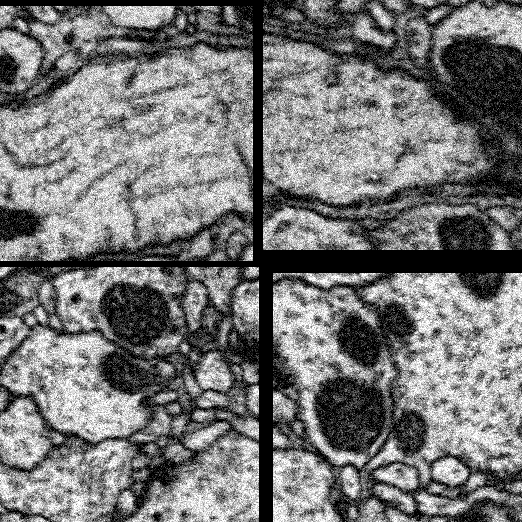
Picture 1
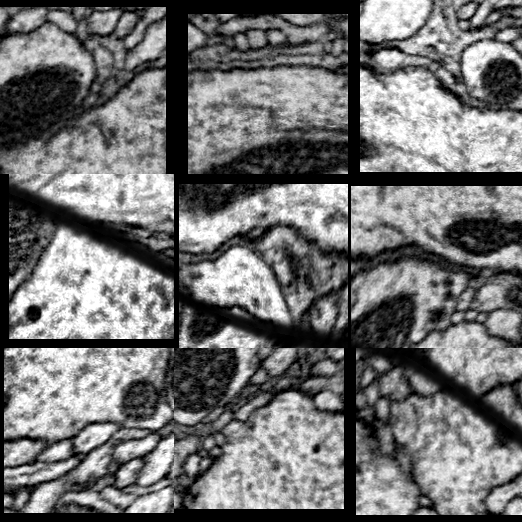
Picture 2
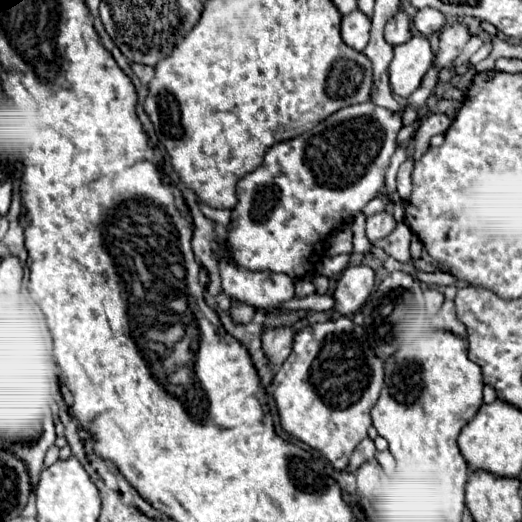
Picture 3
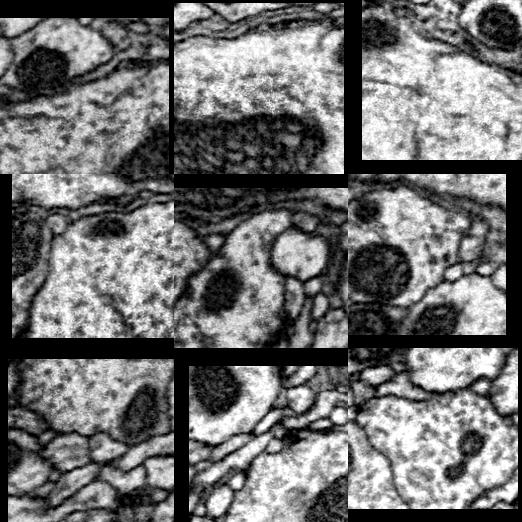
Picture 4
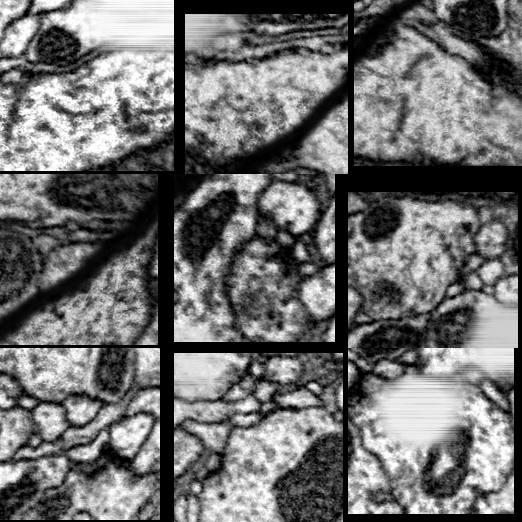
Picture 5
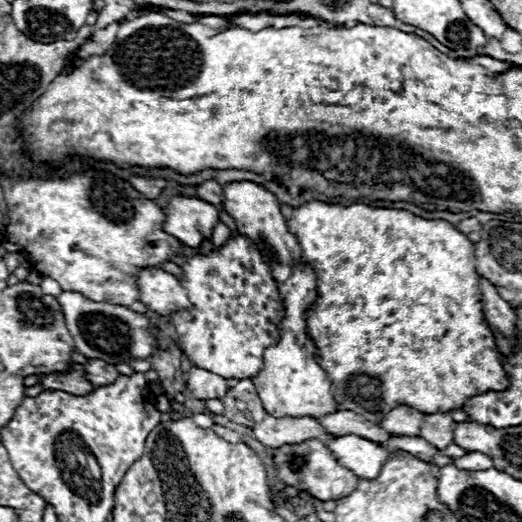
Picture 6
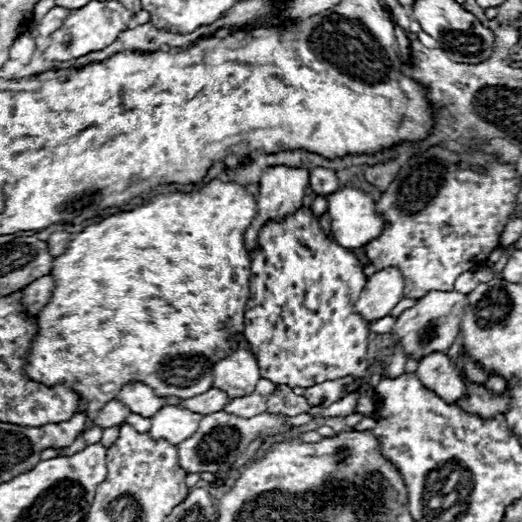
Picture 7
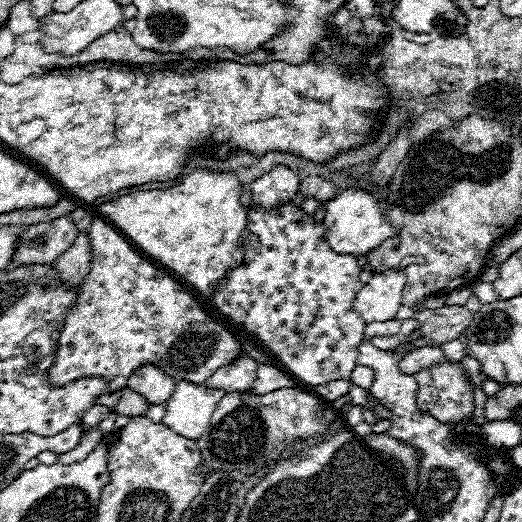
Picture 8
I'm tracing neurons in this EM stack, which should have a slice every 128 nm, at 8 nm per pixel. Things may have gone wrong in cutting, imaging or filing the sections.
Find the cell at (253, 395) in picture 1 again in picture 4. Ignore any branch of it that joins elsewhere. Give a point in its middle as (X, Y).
(298, 398)

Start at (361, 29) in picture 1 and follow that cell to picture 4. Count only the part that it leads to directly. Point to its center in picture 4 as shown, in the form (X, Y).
(185, 10)

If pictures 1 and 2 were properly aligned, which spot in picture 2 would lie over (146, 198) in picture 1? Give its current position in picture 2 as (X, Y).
(361, 210)

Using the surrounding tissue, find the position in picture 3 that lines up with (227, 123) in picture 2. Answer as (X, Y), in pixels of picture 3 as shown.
(97, 294)

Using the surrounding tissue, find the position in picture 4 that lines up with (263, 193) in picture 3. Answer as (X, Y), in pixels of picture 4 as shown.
(199, 304)

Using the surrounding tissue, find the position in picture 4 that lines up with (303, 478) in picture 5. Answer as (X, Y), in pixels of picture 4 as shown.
(330, 499)

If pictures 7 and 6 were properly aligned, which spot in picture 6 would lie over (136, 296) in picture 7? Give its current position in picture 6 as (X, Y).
(396, 300)

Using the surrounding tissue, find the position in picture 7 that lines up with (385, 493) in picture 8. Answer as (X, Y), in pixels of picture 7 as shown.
(372, 513)

